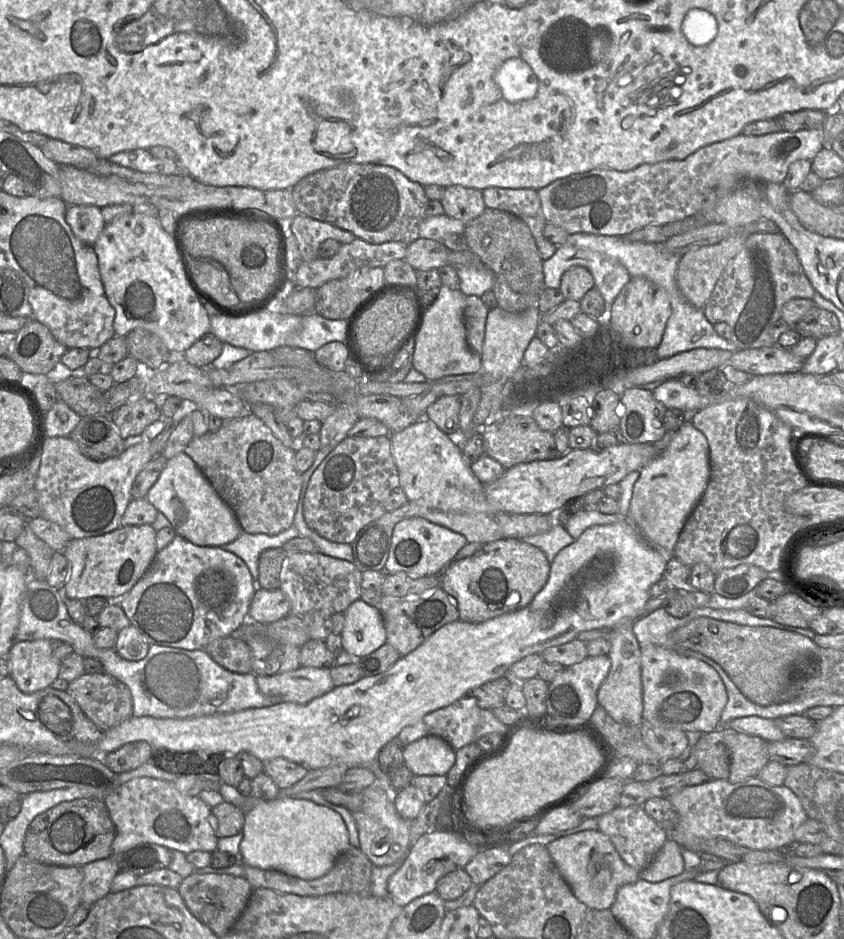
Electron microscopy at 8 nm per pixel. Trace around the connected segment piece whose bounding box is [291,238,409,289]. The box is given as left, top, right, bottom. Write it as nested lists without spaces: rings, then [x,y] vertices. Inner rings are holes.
[[[356,238],[348,244],[343,244],[331,258],[315,258],[312,261],[303,261],[298,269],[291,274],[294,288],[310,287],[316,289],[330,280],[344,278],[356,269],[364,266],[383,268],[392,260],[404,259],[408,246],[409,244],[400,241],[373,244]]]

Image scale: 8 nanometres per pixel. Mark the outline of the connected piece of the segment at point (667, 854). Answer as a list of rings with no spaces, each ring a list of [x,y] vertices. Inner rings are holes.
[[[669,839],[655,855],[652,862],[640,873],[648,882],[661,882],[685,871],[682,847]]]

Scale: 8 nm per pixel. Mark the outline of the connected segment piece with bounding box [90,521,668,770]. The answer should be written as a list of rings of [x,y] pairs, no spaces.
[[[626,521],[592,526],[556,555],[550,564],[547,583],[522,609],[480,623],[460,619],[448,623],[436,630],[415,650],[400,657],[385,672],[364,676],[353,684],[335,686],[323,696],[307,703],[273,703],[262,708],[187,719],[132,716],[104,731],[97,743],[97,757],[90,758],[102,758],[129,742],[146,741],[154,750],[172,750],[169,751],[169,756],[175,753],[184,754],[183,752],[227,755],[248,752],[263,762],[281,757],[309,770],[331,766],[366,767],[366,764],[377,759],[382,747],[396,738],[404,727],[417,723],[426,714],[452,704],[486,682],[505,676],[510,667],[525,656],[541,654],[549,647],[570,642],[583,631],[602,628],[610,630],[608,656],[611,668],[598,690],[598,705],[615,721],[640,726],[643,721],[641,648],[634,635],[633,624],[651,599],[650,588],[663,578],[667,563],[657,551],[640,540],[634,528]]]

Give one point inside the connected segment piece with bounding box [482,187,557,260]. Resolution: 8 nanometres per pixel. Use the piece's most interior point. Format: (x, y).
(525, 203)

